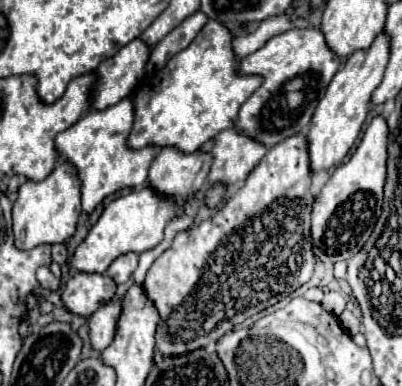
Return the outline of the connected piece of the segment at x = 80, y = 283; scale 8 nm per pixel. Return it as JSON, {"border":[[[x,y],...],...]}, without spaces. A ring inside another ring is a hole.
{"border":[[[74,274],[62,288],[62,306],[76,314],[88,318],[98,306],[112,300],[116,294],[116,284],[106,278],[106,274]]]}

